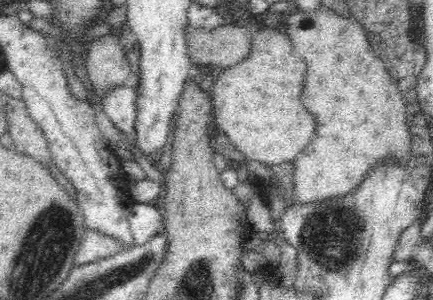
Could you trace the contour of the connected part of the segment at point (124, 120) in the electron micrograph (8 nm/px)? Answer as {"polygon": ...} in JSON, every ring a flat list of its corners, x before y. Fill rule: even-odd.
{"polygon":[[127,83,111,87,105,93,101,103,104,112,110,117,111,123,133,138,136,116,136,93,133,88]]}

